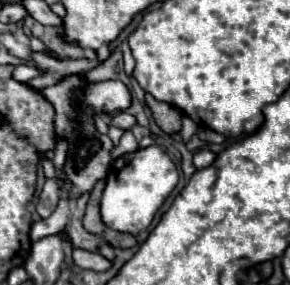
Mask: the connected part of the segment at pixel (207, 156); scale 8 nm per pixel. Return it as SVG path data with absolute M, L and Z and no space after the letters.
M200 150L200 152L196 152L196 154L194 154L192 164L194 164L194 168L196 168L196 170L202 170L202 168L210 166L210 164L214 162L214 158L216 158L216 154L212 154L210 150Z

